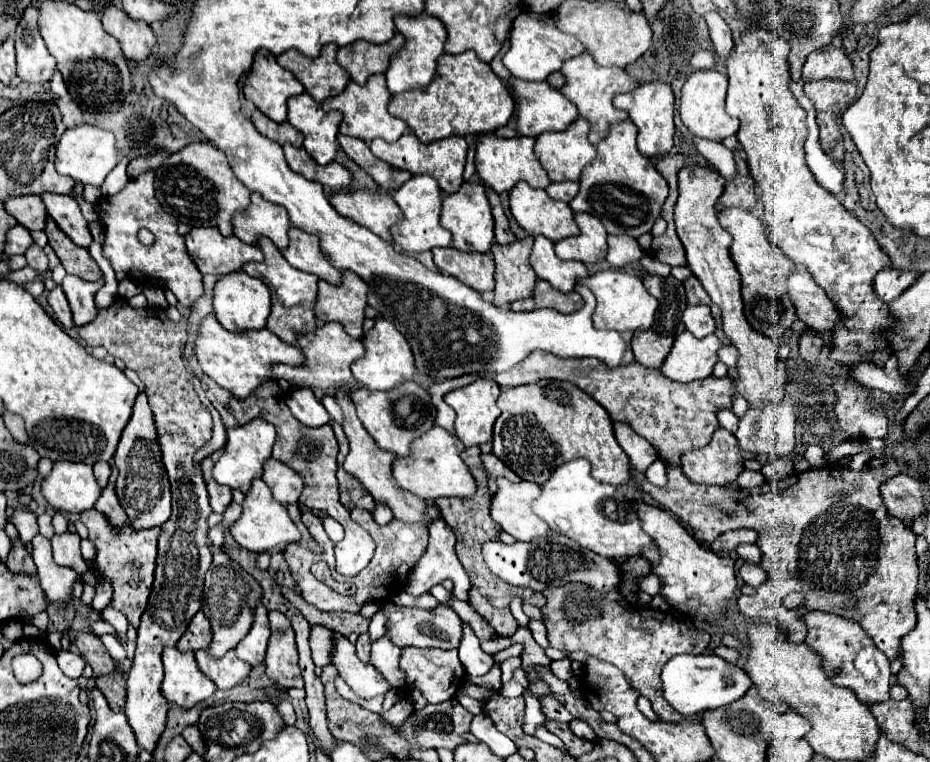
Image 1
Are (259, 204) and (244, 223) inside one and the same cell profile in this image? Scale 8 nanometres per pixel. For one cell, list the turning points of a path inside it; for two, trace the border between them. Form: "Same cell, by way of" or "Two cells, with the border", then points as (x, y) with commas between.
Same cell, by way of (260, 219)

